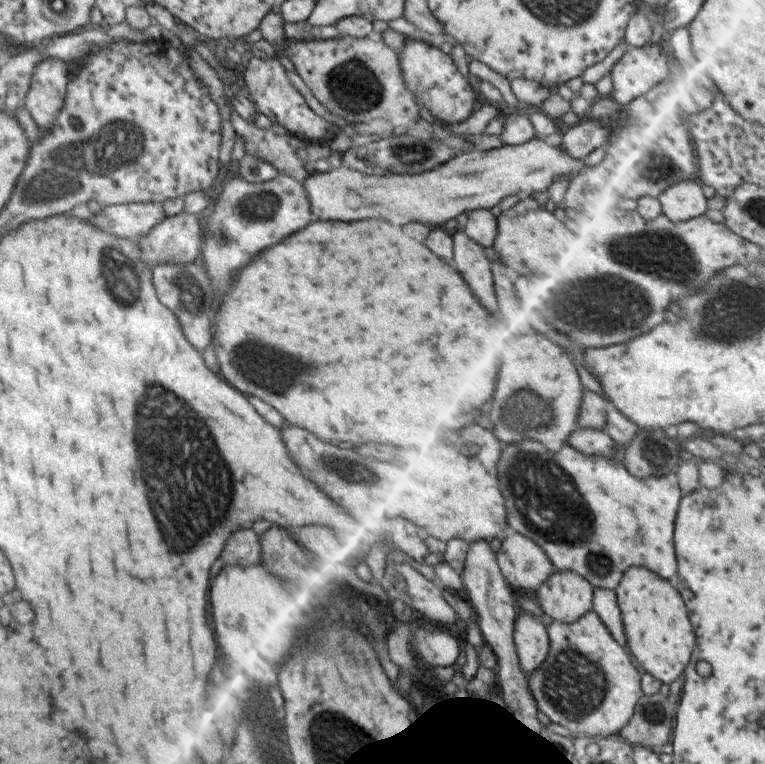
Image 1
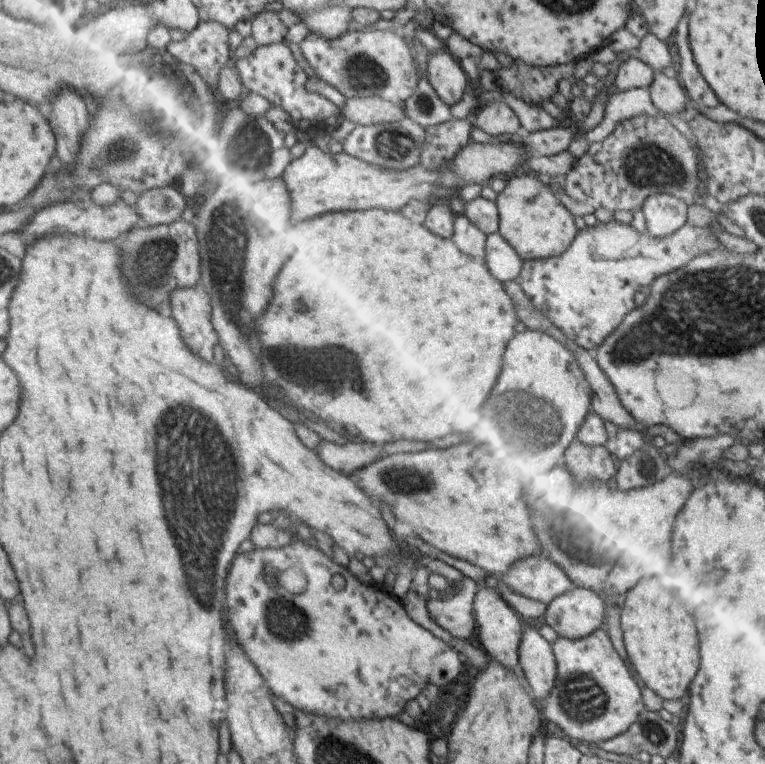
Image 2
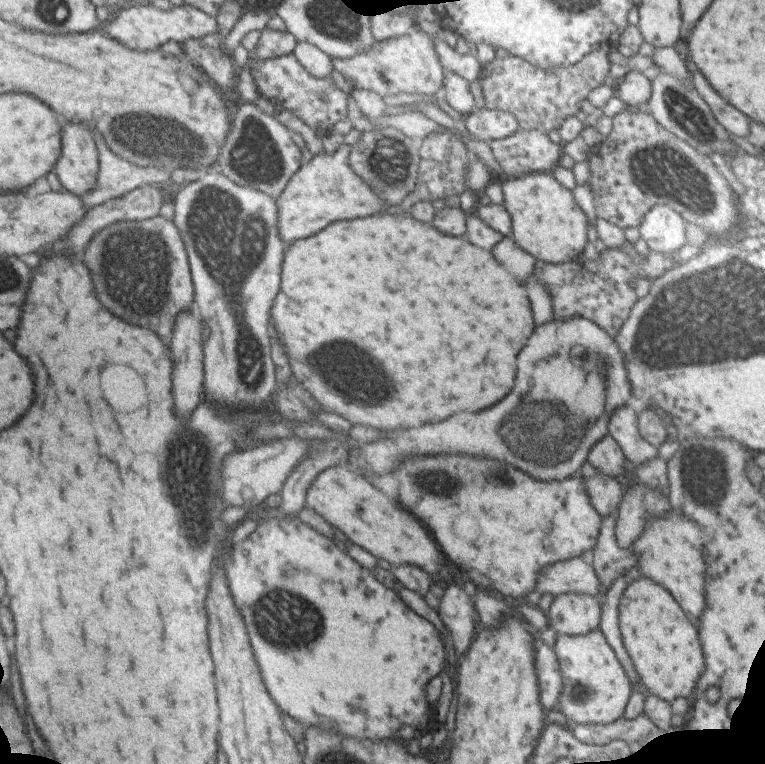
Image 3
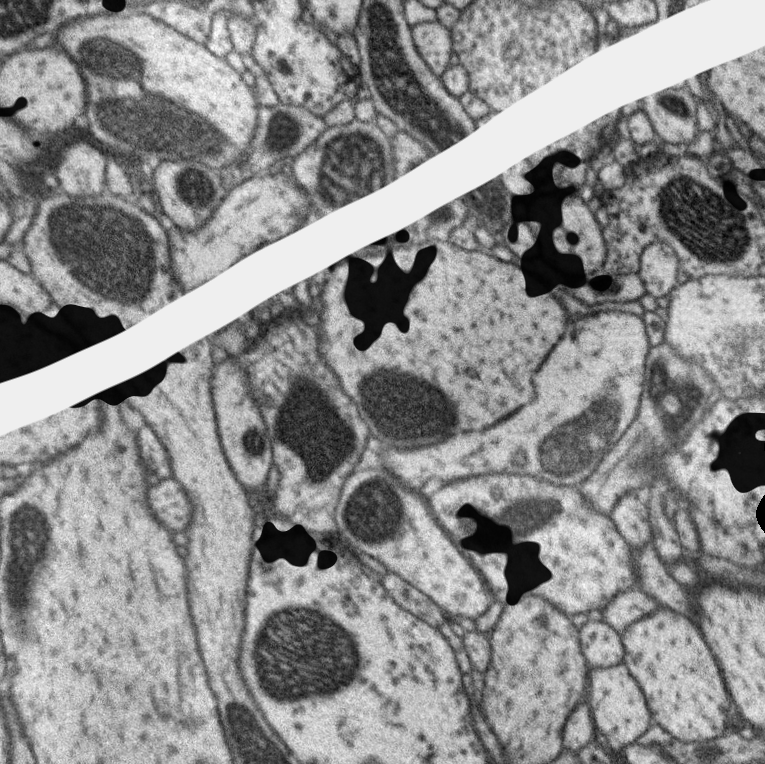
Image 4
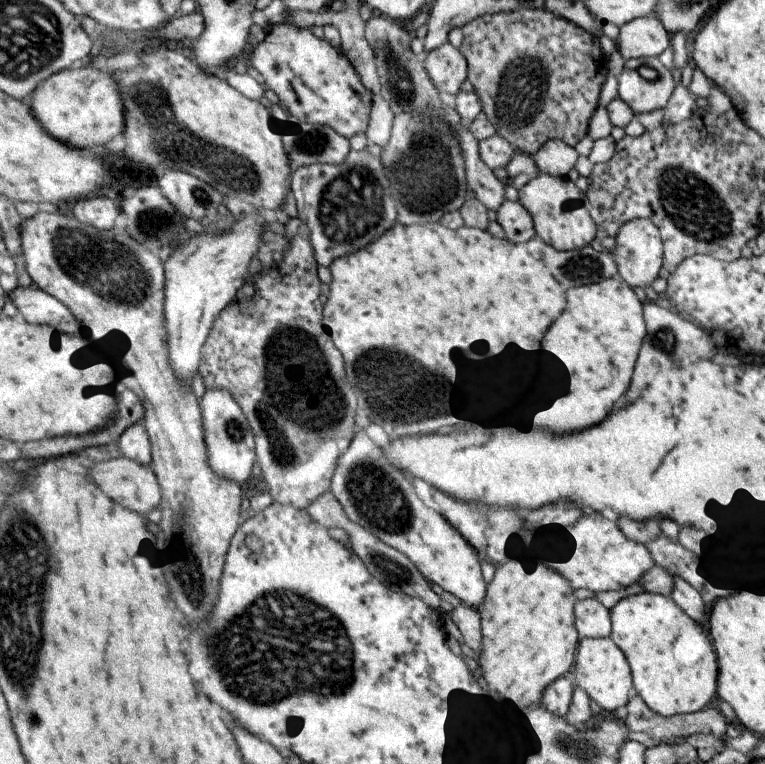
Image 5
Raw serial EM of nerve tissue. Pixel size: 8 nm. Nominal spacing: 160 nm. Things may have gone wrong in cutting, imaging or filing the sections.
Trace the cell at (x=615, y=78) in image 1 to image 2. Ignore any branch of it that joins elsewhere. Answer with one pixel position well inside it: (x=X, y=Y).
(x=633, y=74)

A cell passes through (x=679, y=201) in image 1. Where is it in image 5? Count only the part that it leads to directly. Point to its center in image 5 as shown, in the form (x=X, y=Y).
(x=638, y=249)

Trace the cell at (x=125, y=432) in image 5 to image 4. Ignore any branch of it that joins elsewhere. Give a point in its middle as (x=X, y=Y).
(x=153, y=454)

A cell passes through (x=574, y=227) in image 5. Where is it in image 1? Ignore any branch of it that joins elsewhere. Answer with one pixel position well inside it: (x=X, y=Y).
(x=530, y=240)

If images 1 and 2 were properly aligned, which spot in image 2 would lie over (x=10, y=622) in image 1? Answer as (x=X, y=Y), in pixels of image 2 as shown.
(x=22, y=622)

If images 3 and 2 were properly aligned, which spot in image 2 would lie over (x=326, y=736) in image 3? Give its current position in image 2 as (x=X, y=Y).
(x=333, y=742)

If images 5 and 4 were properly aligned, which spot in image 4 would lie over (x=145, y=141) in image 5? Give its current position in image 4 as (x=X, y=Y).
(x=131, y=114)

